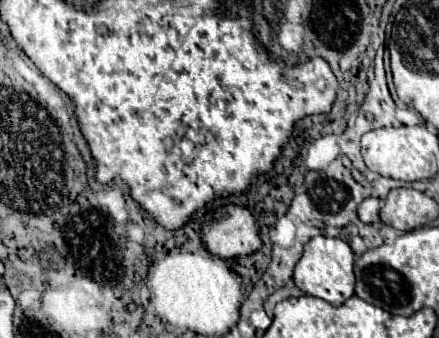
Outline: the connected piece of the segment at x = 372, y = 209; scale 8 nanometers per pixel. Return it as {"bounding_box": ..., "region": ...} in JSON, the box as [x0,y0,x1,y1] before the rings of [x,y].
{"bounding_box":[357,199,381,223],"region":[[[365,199],[361,205],[359,205],[359,209],[357,209],[357,215],[359,215],[359,219],[363,221],[363,223],[377,223],[379,221],[379,207],[381,207],[381,203],[379,203],[379,199]]]}

